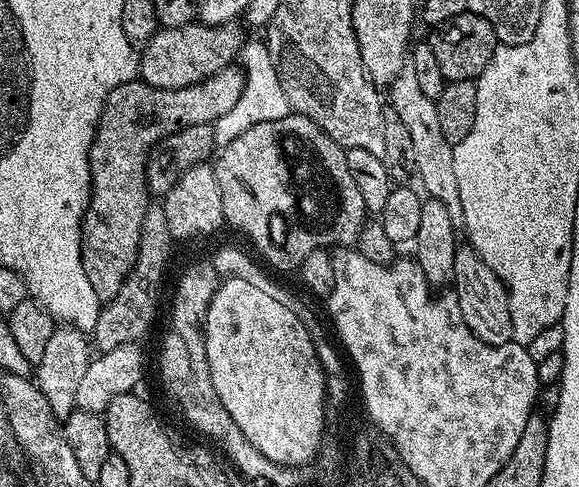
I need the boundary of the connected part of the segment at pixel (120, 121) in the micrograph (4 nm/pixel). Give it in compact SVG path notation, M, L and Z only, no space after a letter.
M229 66L194 86L182 86L178 90L155 88L139 78L110 90L88 155L92 196L80 222L82 270L86 270L86 278L101 302L113 300L136 268L143 218L150 205L146 173L152 148L176 131L208 126L222 118L238 102L243 89L243 71Z

